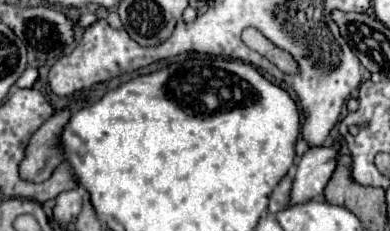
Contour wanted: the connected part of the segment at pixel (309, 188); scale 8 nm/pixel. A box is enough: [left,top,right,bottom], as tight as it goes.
[289,142,339,204]

